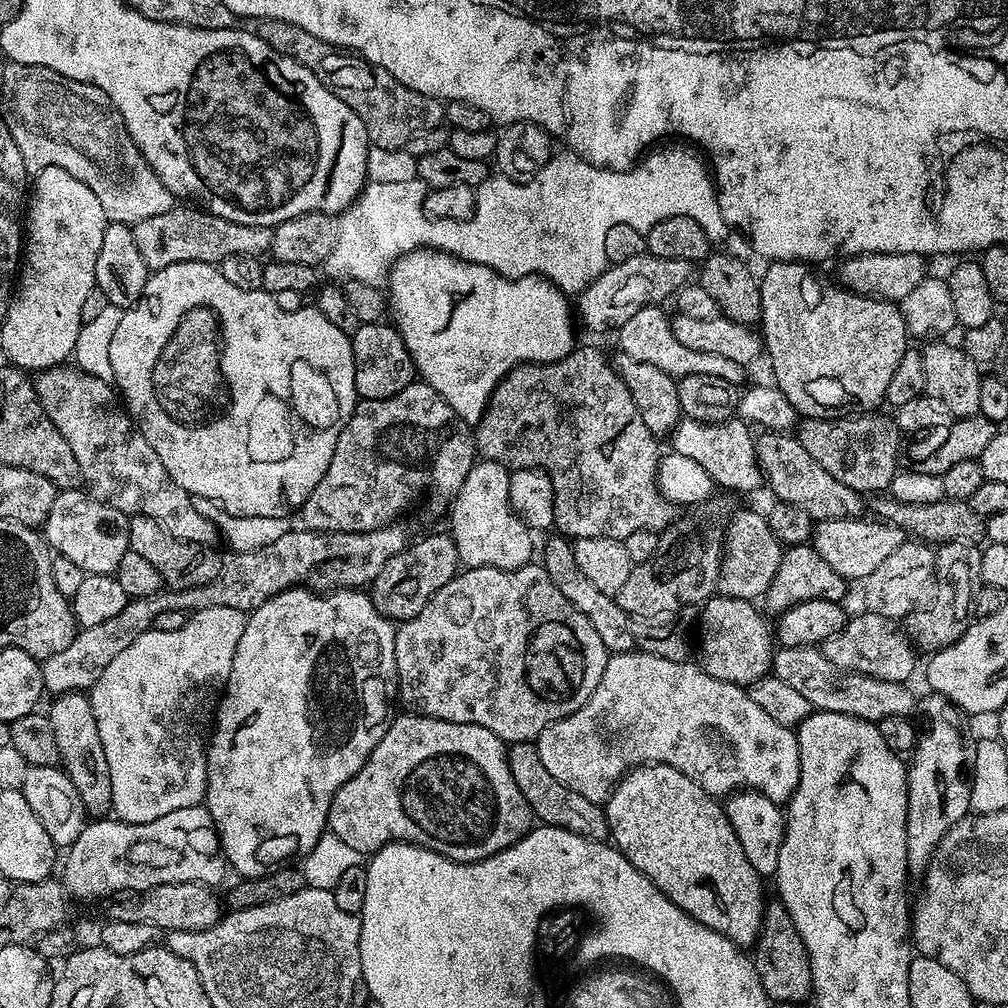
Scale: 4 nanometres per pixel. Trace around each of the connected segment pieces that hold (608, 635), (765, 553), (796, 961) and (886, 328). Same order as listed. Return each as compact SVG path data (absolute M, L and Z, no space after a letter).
M552 534L552 537L545 542L542 566L546 570L546 574L550 574L550 582L554 582L554 586L558 586L558 590L562 590L562 594L566 594L568 601L578 611L586 614L590 626L594 626L598 638L602 638L602 646L606 646L609 653L629 651L634 644L630 635L633 621L618 606L615 596L602 594L602 590L598 590L598 586L594 586L594 582L590 582L590 578L586 578L586 574L582 574L582 570L578 570L578 566L574 562L572 546L573 541L569 537L559 534Z
M737 511L726 525L726 551L720 564L719 595L743 600L759 601L778 574L778 562L782 562L784 548L770 534L767 515L761 512Z
M765 903L760 933L754 945L754 963L762 982L762 990L766 990L769 1001L800 1004L812 996L812 971L808 951L802 942L802 934L798 934L798 926L794 926L794 918L790 918L784 904Z
M778 260L767 265L760 281L759 331L766 349L766 360L772 363L775 387L786 394L801 417L810 420L827 420L830 413L848 414L853 410L876 410L885 403L886 386L898 370L902 354L910 346L908 327L899 307L890 300L876 300L852 292L839 283L816 277L804 262Z

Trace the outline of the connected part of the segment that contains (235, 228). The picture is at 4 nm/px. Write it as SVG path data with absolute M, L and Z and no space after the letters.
M173 206L170 210L166 210L166 214L158 214L155 218L142 218L142 222L131 225L134 242L138 246L138 251L142 253L142 258L146 261L149 270L174 266L182 262L202 262L219 266L226 258L230 258L230 254L250 254L263 257L271 249L272 229L266 226L246 226L242 222L230 222L203 207L192 207L196 208Z

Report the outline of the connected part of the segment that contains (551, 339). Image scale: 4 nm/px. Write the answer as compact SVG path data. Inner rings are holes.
M417 248L415 252L407 252L405 256L399 256L395 264L388 272L388 282L386 285L386 304L390 309L390 320L397 332L400 333L402 342L406 342L406 350L410 350L412 365L415 366L419 379L441 396L458 414L458 418L469 426L475 426L482 418L498 382L510 370L514 370L520 364L549 364L555 360L566 358L573 348L577 347L576 332L572 329L572 320L574 324L574 308L568 305L569 297L561 292L556 285L544 279L543 276L517 276L509 278L500 276L492 268L487 268L474 262L459 260L458 257L450 255L448 252L438 252L434 248Z

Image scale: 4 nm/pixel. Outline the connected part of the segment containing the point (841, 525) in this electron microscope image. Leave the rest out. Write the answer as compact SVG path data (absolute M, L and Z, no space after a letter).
M857 518L855 520L821 520L813 527L811 546L818 550L818 554L828 565L842 578L849 582L863 582L867 580L898 546L906 543L906 534L898 526L887 522L881 522L879 519L864 520Z

